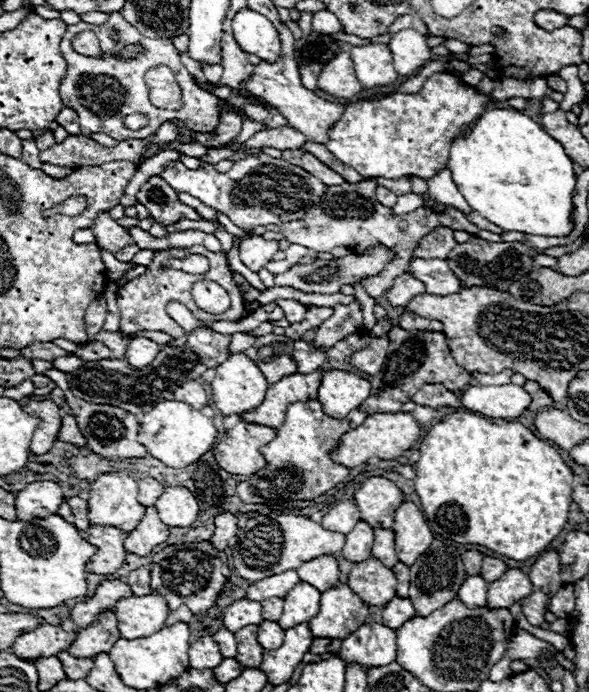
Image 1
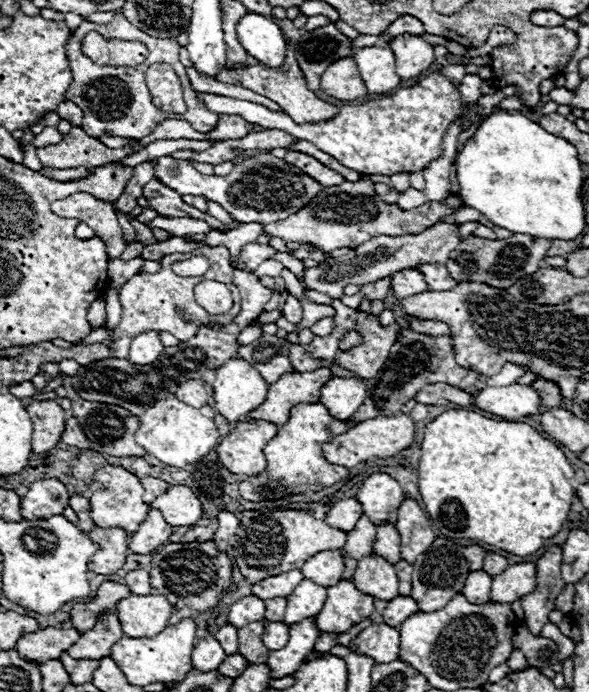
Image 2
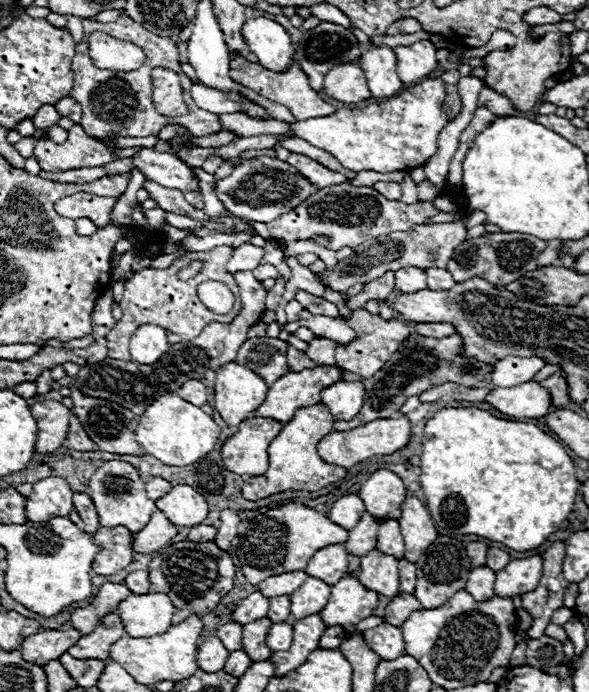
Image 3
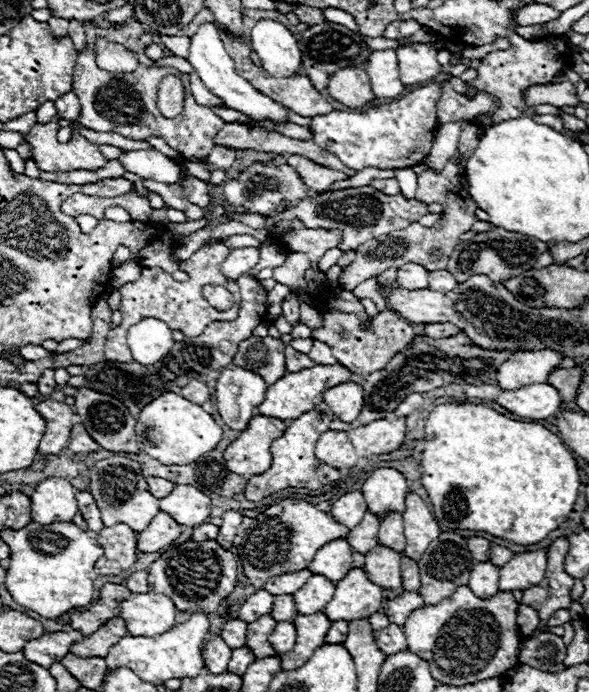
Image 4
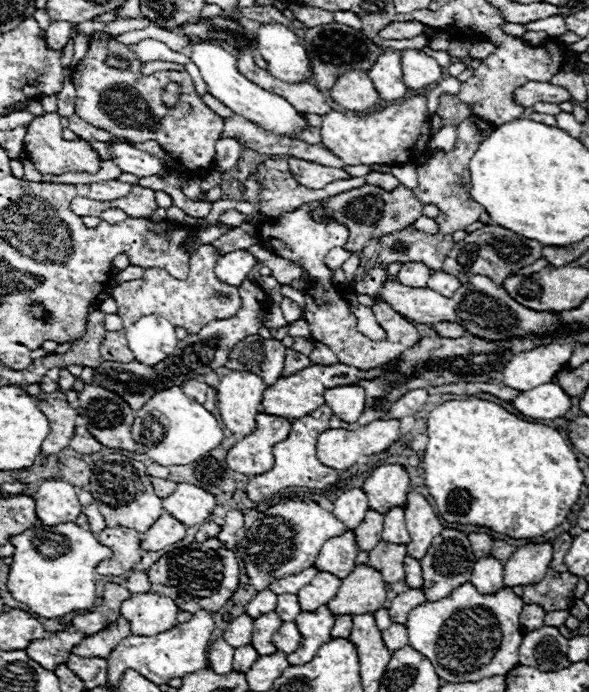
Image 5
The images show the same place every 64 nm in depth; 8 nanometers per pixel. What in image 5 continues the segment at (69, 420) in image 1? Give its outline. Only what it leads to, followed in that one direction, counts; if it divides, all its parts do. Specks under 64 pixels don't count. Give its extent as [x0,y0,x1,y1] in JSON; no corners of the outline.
[70,426,104,454]

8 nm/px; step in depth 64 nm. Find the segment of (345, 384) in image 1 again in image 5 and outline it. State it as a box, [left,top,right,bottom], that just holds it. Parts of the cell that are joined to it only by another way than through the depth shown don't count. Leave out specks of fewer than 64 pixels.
[324,386,366,424]

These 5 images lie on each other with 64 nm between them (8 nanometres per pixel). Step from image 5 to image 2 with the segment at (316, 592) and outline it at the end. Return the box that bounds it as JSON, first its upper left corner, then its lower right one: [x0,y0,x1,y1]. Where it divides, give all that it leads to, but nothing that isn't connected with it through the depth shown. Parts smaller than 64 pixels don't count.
[282,580,326,626]

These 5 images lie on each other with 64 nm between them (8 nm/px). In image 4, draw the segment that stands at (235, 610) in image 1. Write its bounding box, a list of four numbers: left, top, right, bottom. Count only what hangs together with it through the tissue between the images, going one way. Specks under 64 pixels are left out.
[238,590,274,622]

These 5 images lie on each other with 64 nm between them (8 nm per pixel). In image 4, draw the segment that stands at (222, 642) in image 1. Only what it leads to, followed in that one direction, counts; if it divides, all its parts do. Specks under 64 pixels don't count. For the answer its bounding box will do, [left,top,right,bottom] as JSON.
[220,618,248,650]

